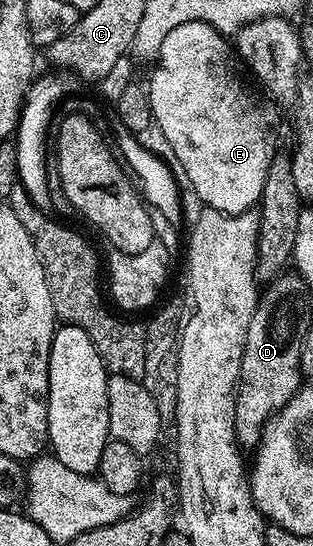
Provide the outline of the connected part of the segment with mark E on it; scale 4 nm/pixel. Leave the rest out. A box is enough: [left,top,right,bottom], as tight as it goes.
[146,22,277,214]

